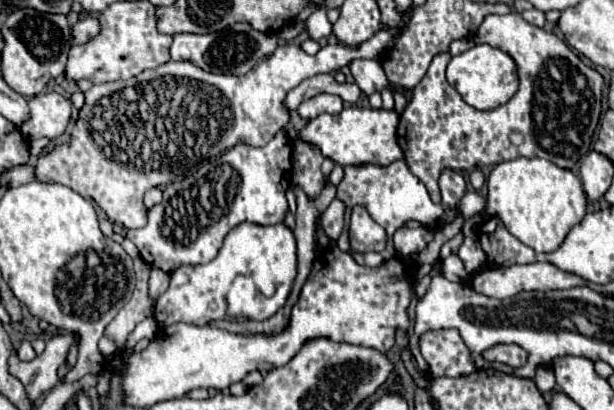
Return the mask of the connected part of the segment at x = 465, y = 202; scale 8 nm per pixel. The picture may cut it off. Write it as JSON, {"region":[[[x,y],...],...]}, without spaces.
{"region":[[[466,191],[462,195],[458,207],[460,207],[460,213],[468,219],[468,217],[472,217],[472,215],[476,215],[476,213],[480,213],[484,209],[484,199],[474,191]]]}

